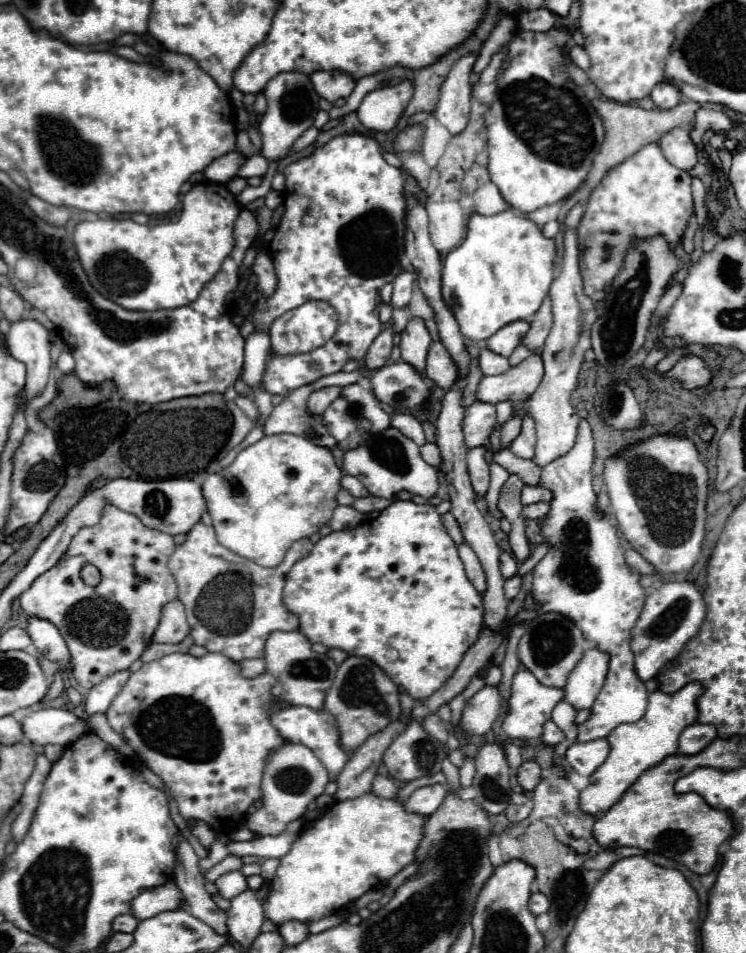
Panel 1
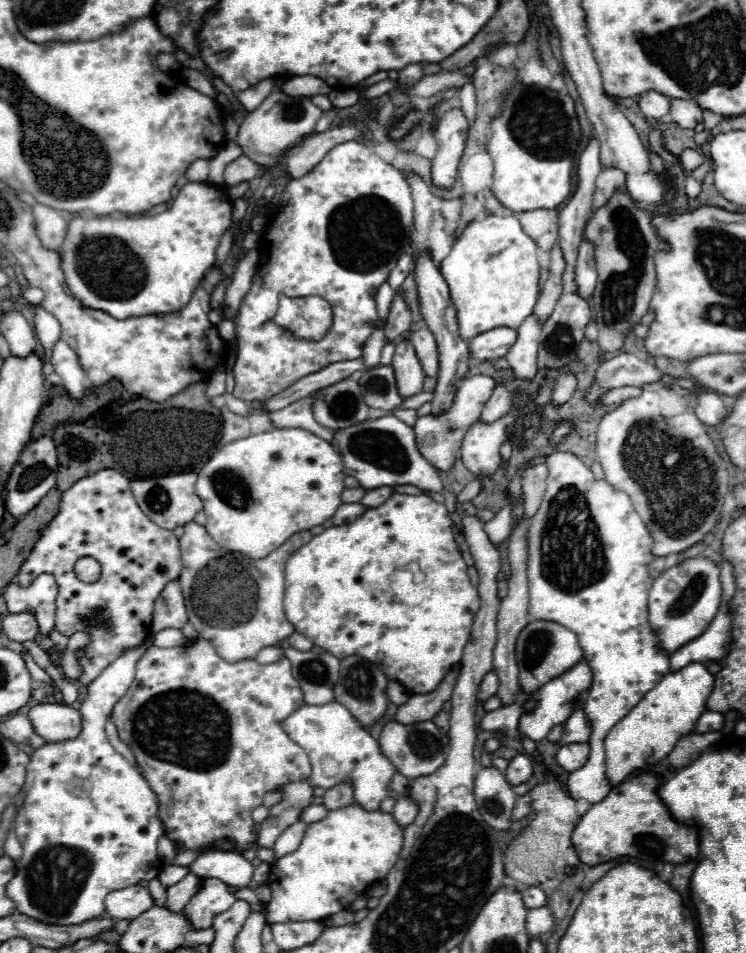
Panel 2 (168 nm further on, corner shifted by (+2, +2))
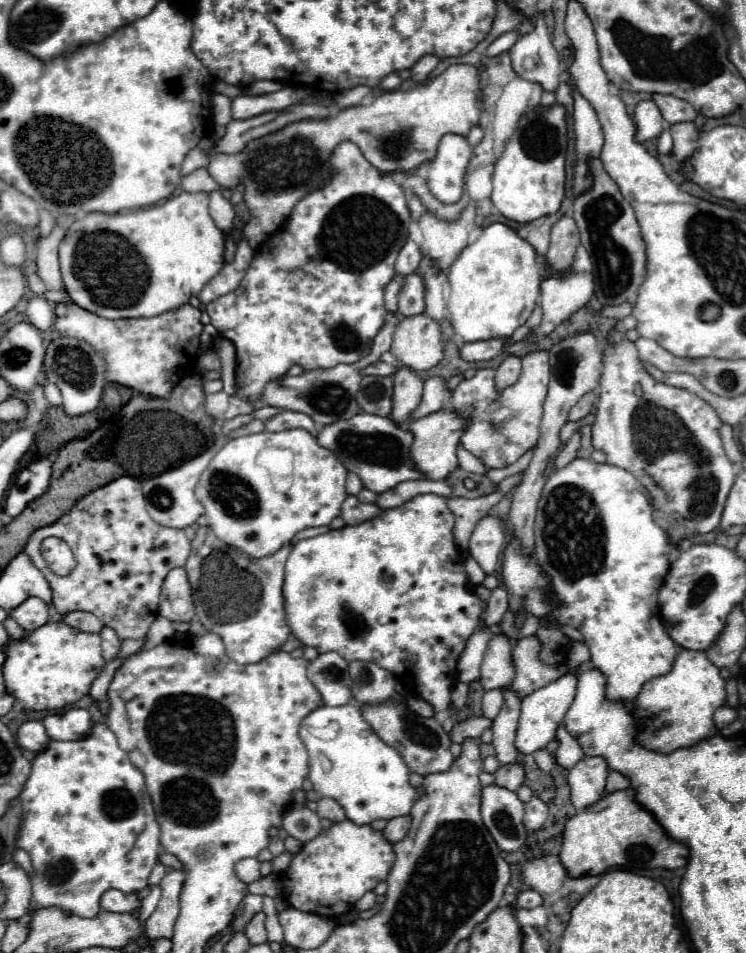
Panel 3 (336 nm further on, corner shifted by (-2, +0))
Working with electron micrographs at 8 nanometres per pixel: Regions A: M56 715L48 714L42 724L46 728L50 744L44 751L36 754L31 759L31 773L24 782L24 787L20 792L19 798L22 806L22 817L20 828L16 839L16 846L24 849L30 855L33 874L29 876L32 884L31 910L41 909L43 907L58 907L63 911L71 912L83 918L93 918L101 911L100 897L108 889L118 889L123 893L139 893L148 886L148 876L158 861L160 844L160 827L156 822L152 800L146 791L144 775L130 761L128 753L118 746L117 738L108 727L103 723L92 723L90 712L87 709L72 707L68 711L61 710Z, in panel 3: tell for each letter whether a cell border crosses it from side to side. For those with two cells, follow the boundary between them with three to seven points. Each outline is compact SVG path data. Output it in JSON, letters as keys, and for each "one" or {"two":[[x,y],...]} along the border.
{"A":{"two":[[92,723],[90,731],[82,738],[51,740]]}}

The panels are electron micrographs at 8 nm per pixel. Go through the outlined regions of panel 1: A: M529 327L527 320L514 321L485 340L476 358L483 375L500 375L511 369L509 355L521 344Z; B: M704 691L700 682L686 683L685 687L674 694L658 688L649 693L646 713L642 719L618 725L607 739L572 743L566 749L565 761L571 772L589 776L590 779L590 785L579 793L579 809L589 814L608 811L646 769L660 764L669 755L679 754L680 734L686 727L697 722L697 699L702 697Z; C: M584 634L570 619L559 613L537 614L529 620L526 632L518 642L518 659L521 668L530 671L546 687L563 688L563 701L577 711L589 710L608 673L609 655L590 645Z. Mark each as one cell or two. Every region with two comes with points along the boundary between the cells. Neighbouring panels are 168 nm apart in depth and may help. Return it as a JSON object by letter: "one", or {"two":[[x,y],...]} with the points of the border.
{"A":{"two":[[483,346],[496,353],[508,358]]},"B":{"two":[[607,739],[607,755],[588,775]]},"C":{"two":[[586,646],[581,657],[565,680],[563,687]]}}

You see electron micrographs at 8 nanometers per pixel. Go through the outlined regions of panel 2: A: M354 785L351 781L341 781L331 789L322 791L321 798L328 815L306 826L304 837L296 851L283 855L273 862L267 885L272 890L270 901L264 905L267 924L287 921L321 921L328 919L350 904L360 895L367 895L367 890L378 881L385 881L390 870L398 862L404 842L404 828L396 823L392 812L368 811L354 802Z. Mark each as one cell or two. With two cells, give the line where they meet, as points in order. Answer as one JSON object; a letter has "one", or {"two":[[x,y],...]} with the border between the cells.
{"A":{"two":[[355,802],[341,806],[328,810]]}}

